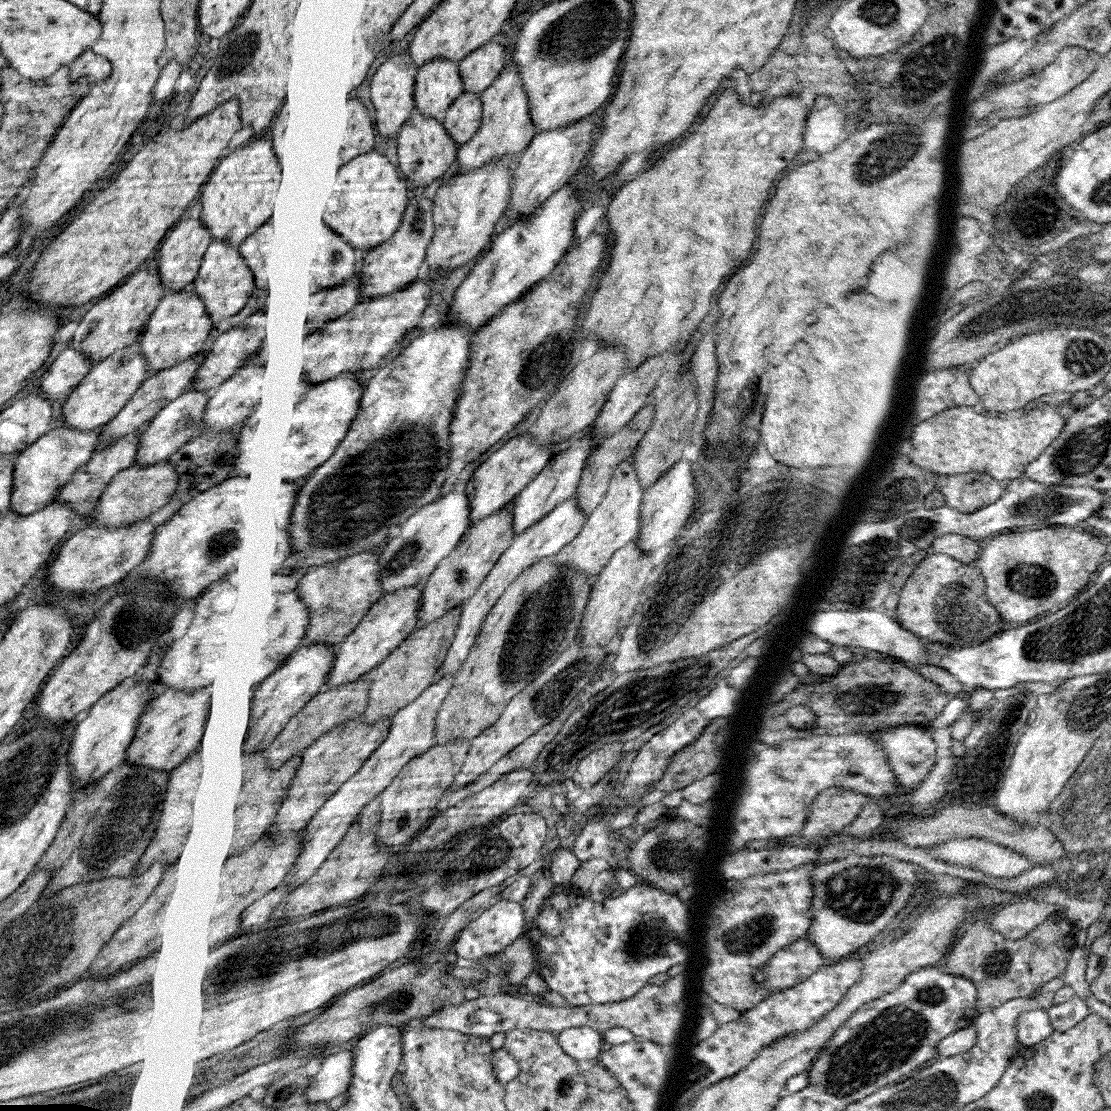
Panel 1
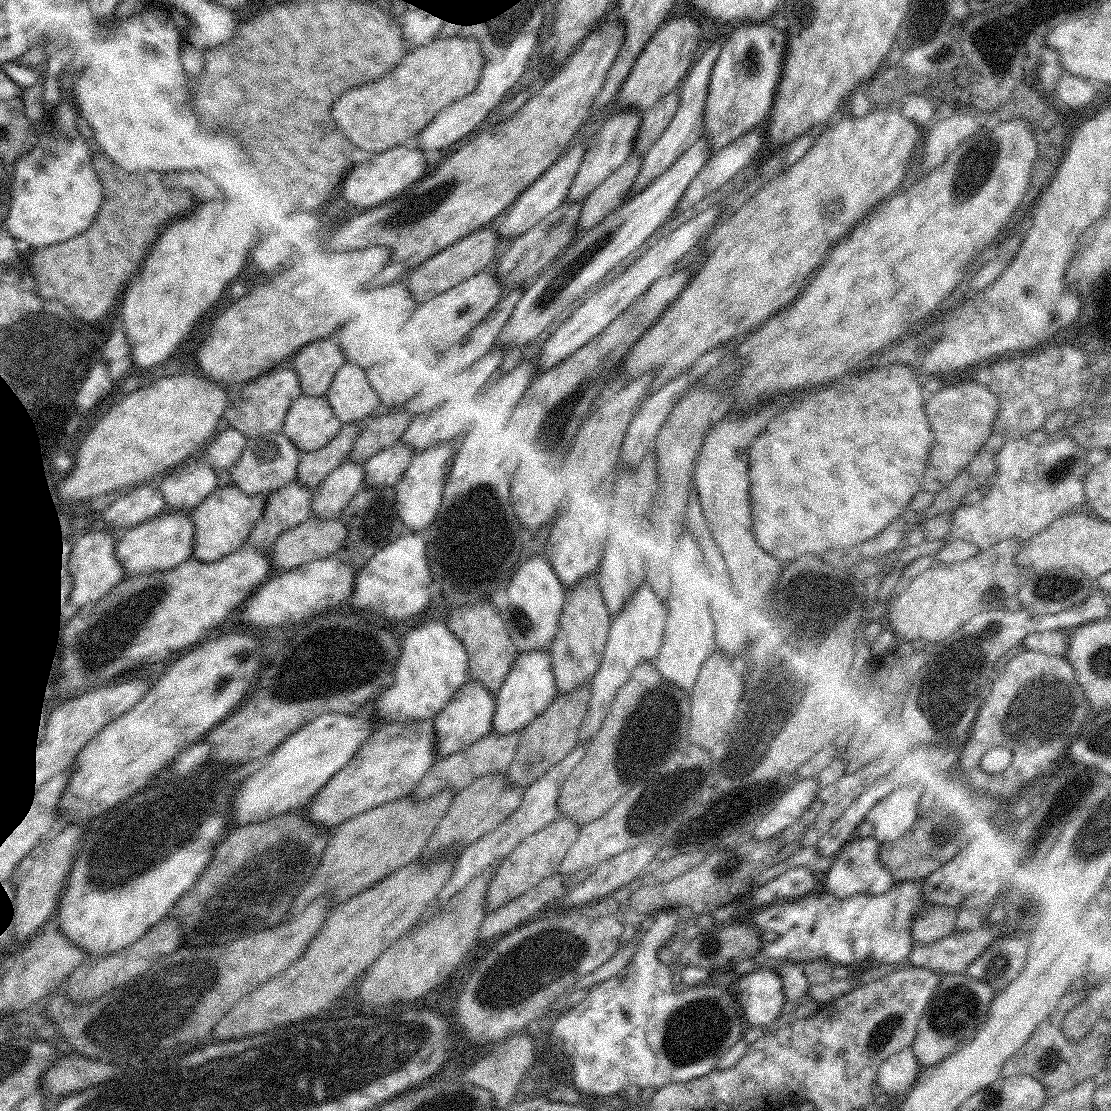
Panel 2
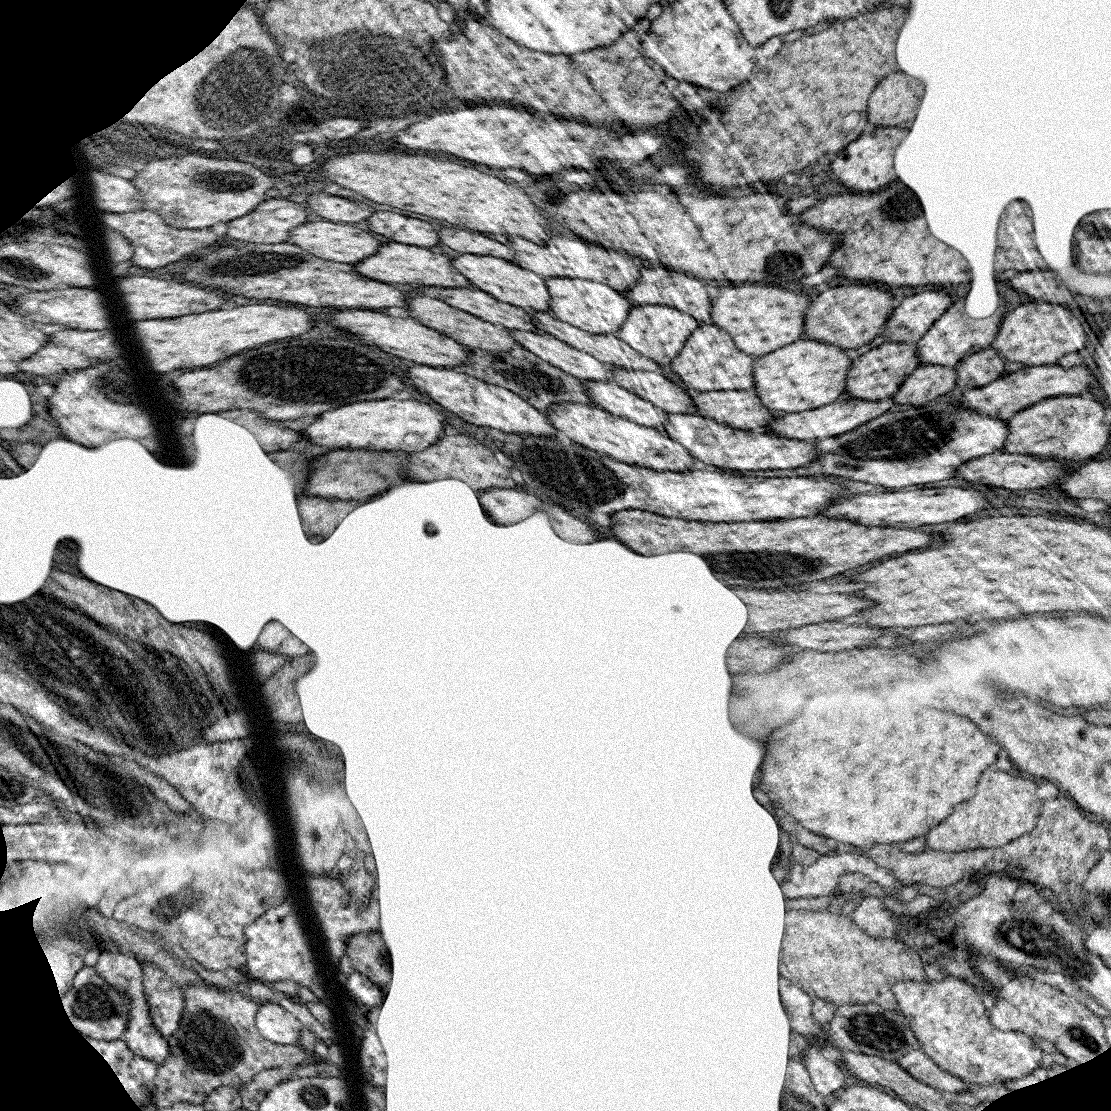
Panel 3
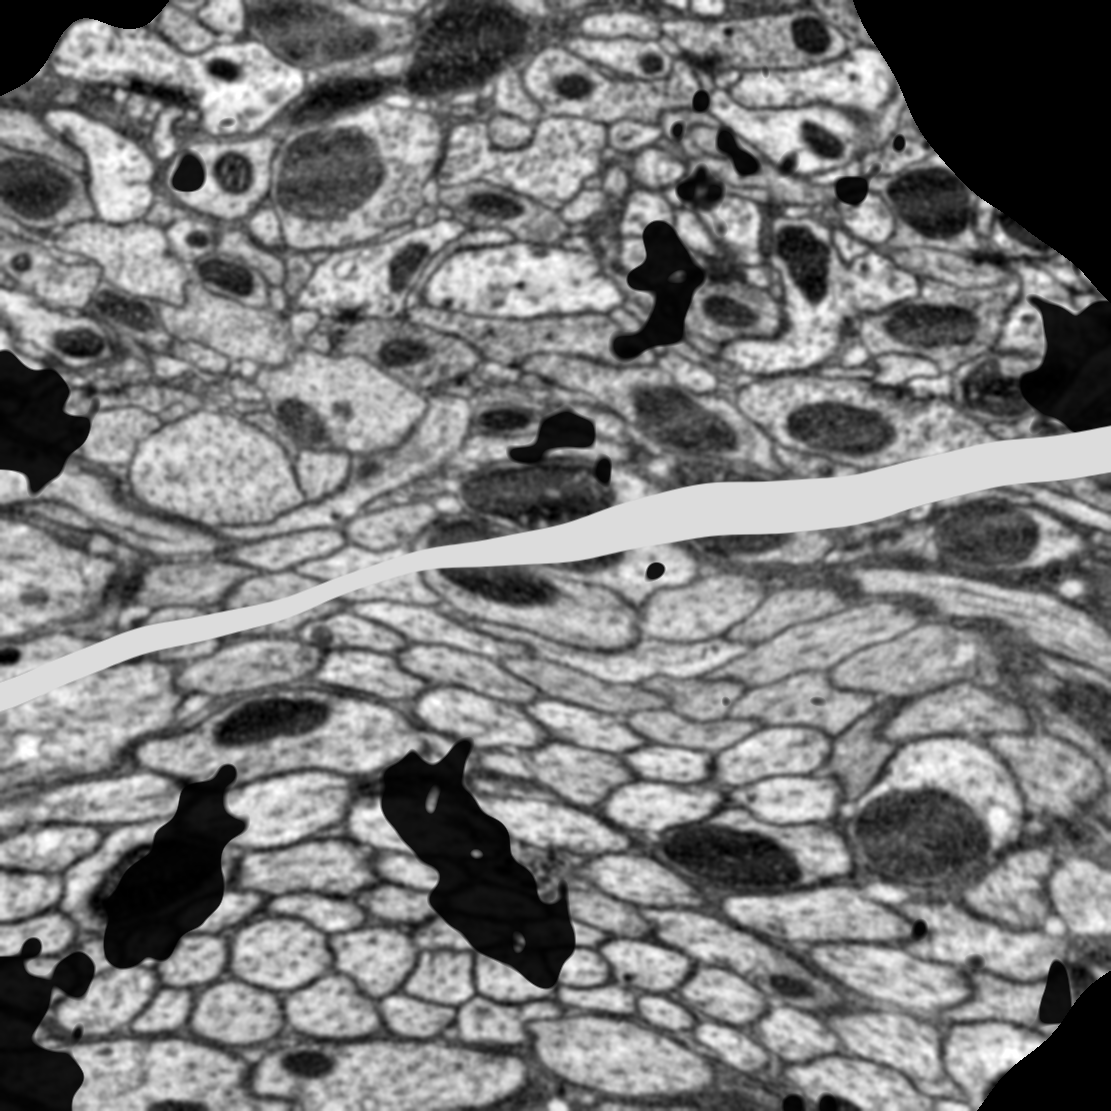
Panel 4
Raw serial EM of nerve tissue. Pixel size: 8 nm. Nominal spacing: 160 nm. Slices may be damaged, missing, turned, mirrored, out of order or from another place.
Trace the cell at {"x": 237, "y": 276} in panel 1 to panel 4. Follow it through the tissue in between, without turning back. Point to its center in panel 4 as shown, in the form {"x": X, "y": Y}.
{"x": 446, "y": 977}

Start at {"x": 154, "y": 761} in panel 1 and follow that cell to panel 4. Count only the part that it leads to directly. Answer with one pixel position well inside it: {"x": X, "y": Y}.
{"x": 767, "y": 752}

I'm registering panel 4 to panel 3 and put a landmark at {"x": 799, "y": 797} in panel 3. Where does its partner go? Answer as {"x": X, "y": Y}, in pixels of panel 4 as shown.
{"x": 264, "y": 450}

